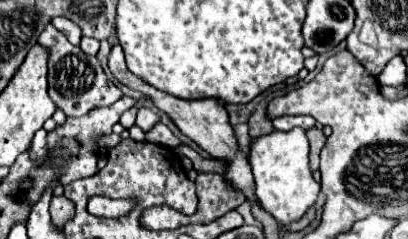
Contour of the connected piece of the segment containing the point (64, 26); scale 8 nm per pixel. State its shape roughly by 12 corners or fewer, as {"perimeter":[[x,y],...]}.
{"perimeter":[[53,18],[51,22],[71,44],[79,46],[81,28],[71,20]]}

